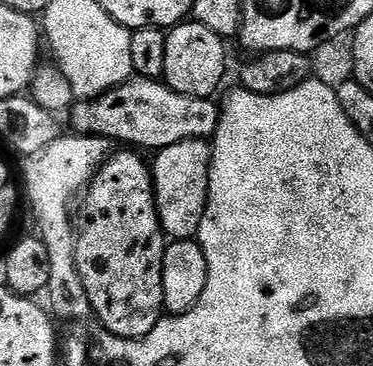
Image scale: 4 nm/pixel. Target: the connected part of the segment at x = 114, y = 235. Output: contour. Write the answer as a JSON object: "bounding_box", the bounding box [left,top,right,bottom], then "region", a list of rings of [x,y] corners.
{"bounding_box":[74,149,168,339],"region":[[[130,149],[119,151],[106,159],[81,196],[82,215],[86,219],[79,218],[74,228],[74,265],[97,322],[122,339],[142,339],[152,333],[164,315],[162,258],[168,236],[158,220],[154,176],[147,160],[145,163],[138,156],[141,154]]]}

